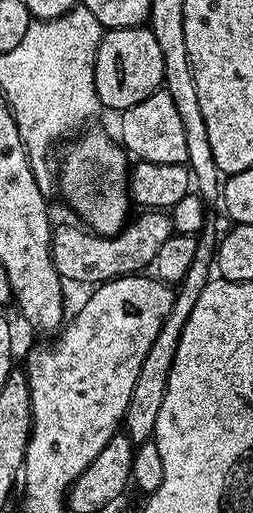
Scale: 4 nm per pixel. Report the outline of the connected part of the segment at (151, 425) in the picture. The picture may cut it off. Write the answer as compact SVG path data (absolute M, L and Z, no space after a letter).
M207 224L202 227L197 240L196 260L192 260L192 268L188 268L188 276L184 276L184 280L177 287L172 312L168 312L159 335L156 336L156 340L152 340L152 348L148 348L148 356L144 358L144 364L140 366L140 376L136 378L132 400L128 400L124 430L130 433L134 444L149 442L154 437L156 416L160 416L160 408L164 405L164 396L168 392L168 376L176 360L176 348L180 348L180 336L184 332L184 324L188 324L188 316L192 316L192 308L196 308L196 300L200 300L200 292L204 292L204 288L212 281L212 267L216 262L216 247L220 241L220 230L217 230L213 224Z

